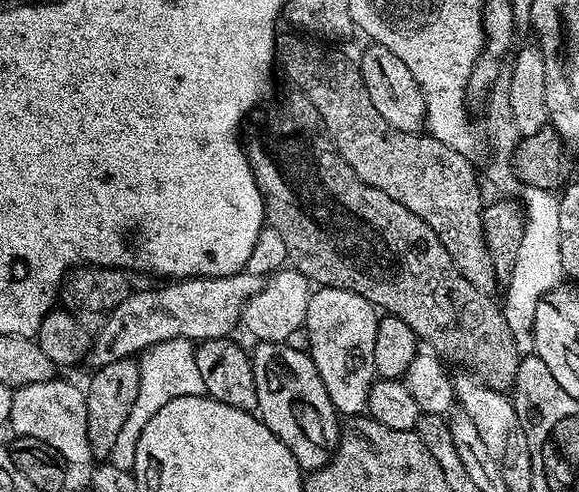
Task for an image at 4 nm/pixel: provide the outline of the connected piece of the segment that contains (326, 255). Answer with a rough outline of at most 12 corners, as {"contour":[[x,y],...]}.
{"contour":[[291,91],[246,158],[265,224],[500,393],[520,354],[436,231]]}

